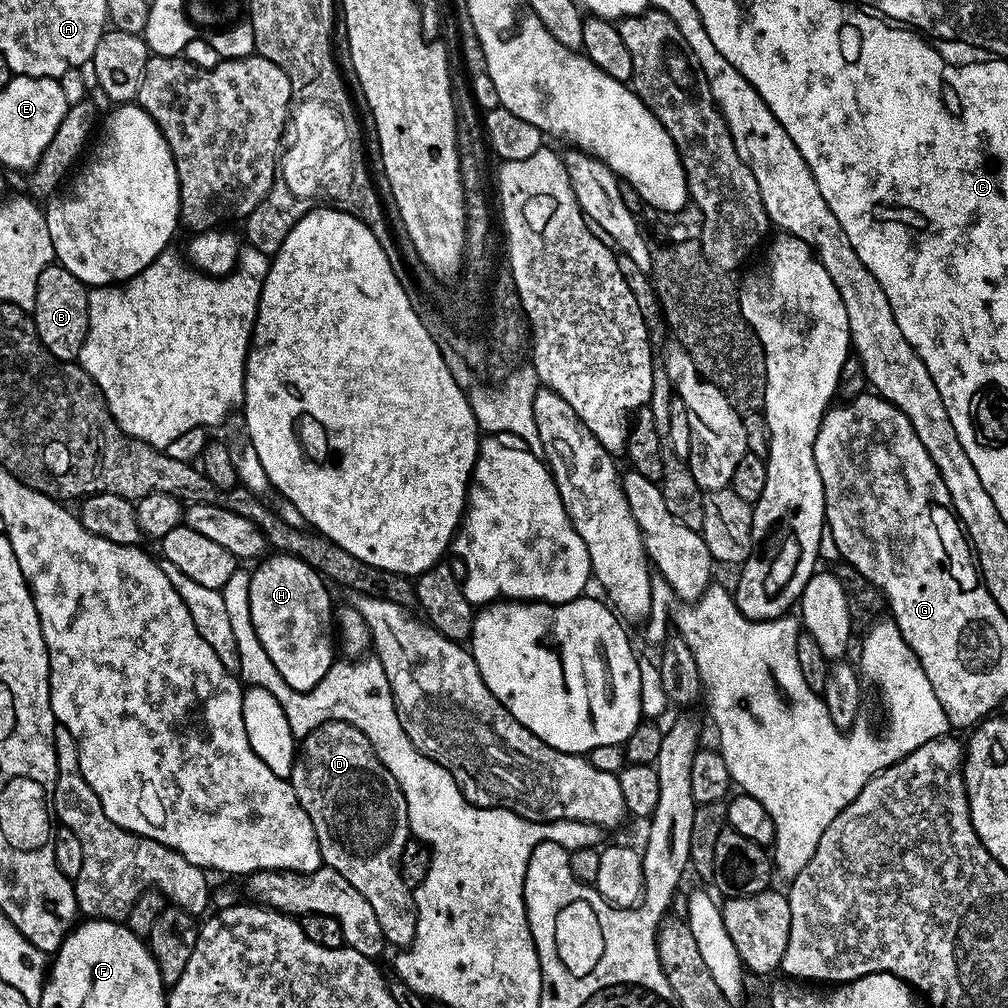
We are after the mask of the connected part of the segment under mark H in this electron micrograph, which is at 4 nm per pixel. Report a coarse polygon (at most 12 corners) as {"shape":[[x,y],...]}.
{"shape":[[293,556],[251,569],[250,618],[288,688],[334,662],[325,577]]}

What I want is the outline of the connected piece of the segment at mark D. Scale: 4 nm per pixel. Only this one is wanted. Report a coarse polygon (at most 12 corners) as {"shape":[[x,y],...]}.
{"shape":[[328,720],[290,783],[323,867],[393,949],[416,929],[400,877],[408,803],[366,734]]}

